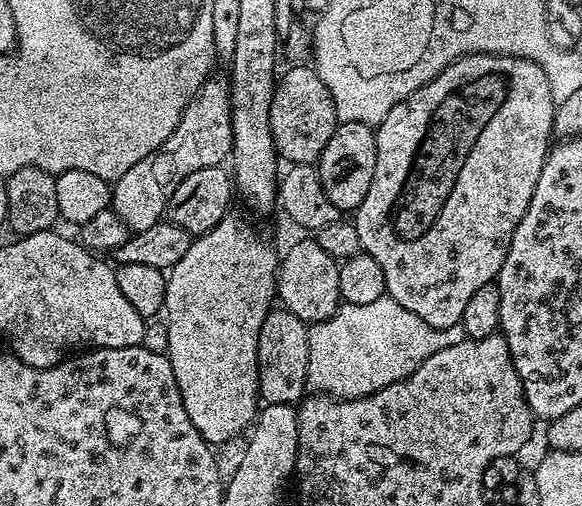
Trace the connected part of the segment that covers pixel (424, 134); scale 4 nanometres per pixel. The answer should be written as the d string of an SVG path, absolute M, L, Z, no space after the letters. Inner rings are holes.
M463 55L461 58L456 59L450 67L443 69L443 73L435 76L430 83L415 89L415 93L411 93L411 97L399 101L399 105L395 105L395 109L391 109L391 113L387 113L387 117L383 117L383 121L376 124L377 156L375 157L375 177L371 177L371 189L367 189L367 197L363 197L363 201L358 205L351 222L355 225L355 229L359 229L359 241L361 242L362 252L375 257L375 261L379 261L379 265L383 268L383 281L385 282L388 298L399 301L399 305L403 305L403 309L411 309L411 313L415 313L415 317L423 317L423 321L427 321L427 325L432 327L454 327L455 324L460 323L463 317L463 309L467 309L467 301L471 301L473 294L478 289L483 289L483 285L494 282L497 275L501 272L501 266L509 252L511 237L515 233L519 221L523 221L523 213L527 213L527 205L531 205L531 193L535 193L535 185L539 181L539 173L543 173L545 158L547 158L551 150L549 138L553 139L555 135L553 132L554 108L555 104L547 73L543 73L543 69L539 65L535 65L535 61L527 61L523 57L511 57L510 55Z

